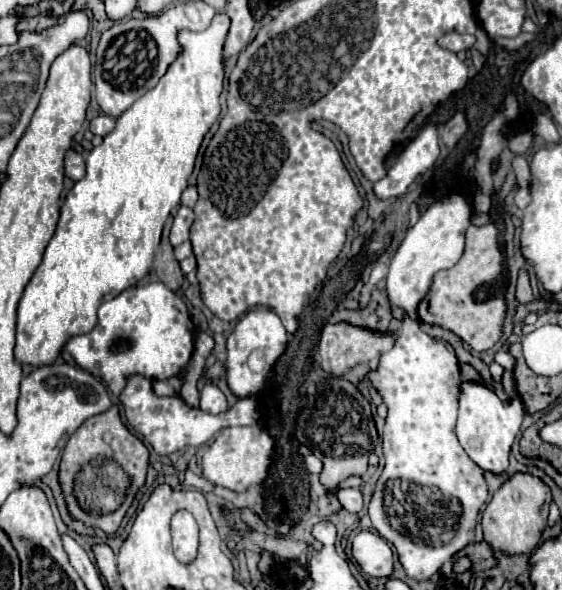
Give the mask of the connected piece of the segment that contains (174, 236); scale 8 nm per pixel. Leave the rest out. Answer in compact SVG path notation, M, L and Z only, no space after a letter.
M179 206L173 226L171 226L171 244L179 246L189 238L189 228L193 224L193 210L187 206Z

